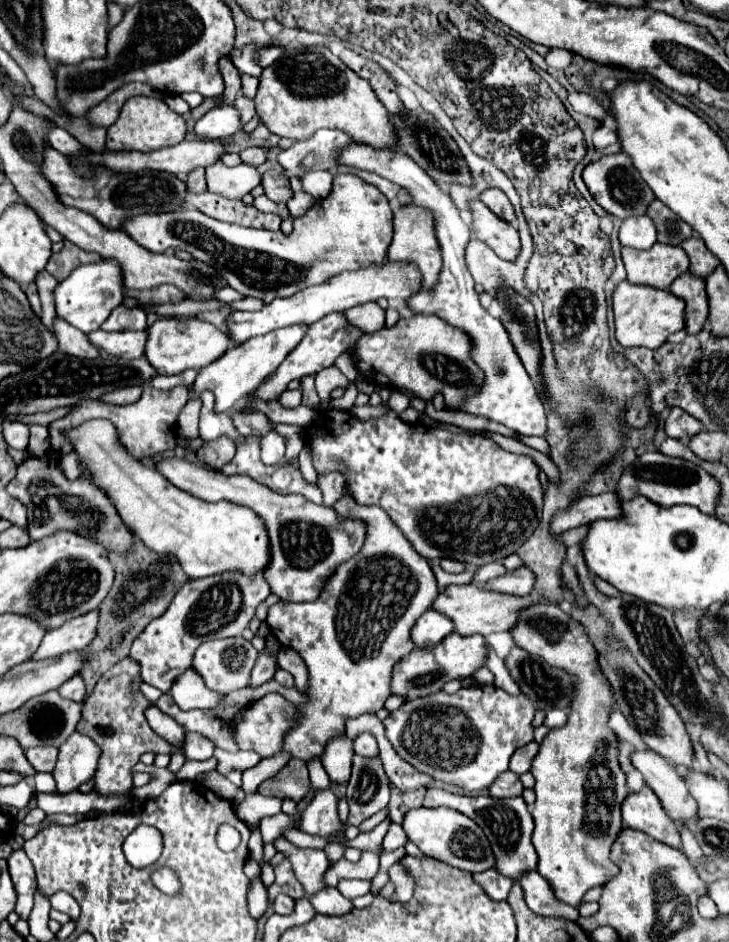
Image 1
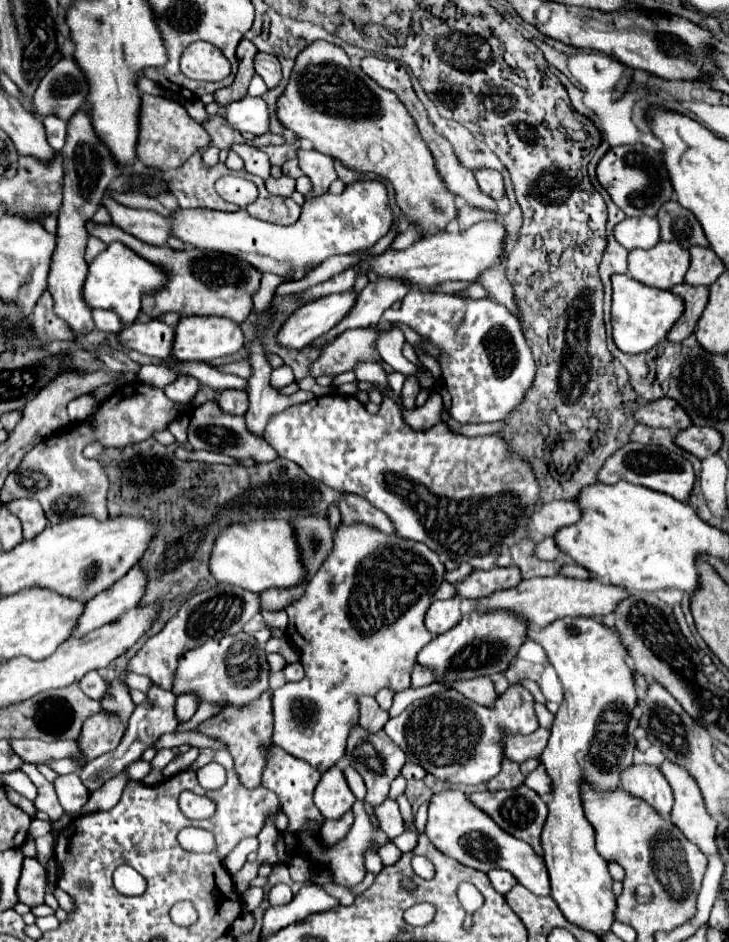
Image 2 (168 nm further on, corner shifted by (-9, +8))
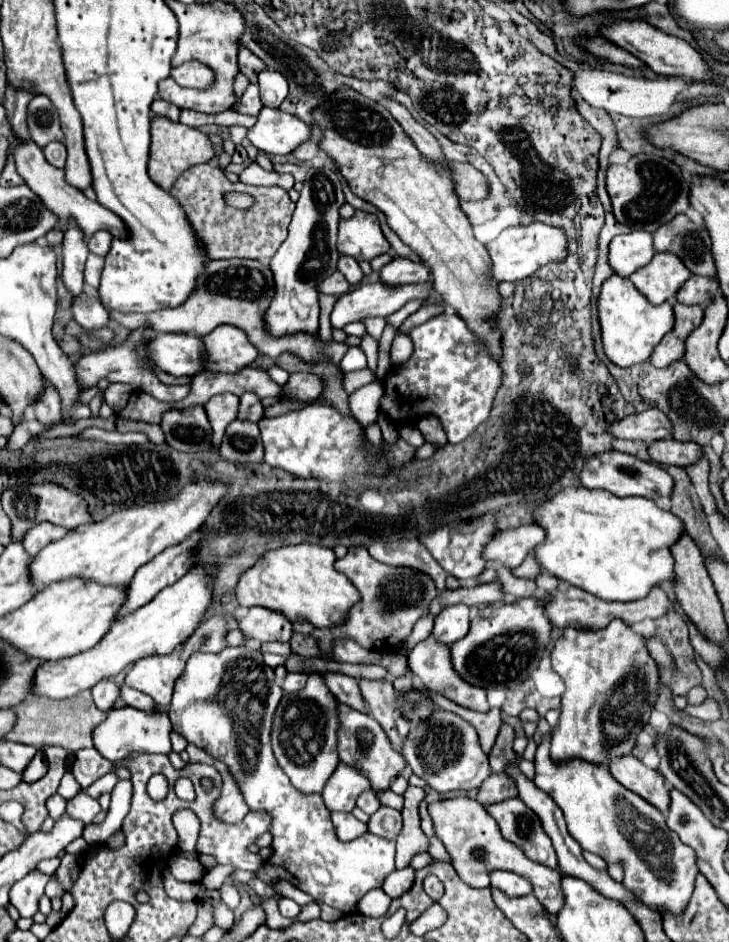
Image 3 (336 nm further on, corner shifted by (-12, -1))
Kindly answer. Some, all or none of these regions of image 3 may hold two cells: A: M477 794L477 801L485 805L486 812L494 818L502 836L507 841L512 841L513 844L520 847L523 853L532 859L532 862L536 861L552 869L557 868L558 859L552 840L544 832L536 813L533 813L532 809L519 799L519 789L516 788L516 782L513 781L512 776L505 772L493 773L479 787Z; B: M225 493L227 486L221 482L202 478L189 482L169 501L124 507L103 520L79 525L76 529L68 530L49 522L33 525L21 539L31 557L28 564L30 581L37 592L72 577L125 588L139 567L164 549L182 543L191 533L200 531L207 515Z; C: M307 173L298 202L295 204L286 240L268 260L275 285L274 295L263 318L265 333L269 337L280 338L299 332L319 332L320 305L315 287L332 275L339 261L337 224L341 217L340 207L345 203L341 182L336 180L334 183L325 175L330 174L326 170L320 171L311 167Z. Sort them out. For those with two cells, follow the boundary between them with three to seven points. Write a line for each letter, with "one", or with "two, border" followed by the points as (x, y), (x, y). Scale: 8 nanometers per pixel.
A: two, border (518, 797), (510, 797), (485, 806)
B: two, border (69, 532), (46, 544), (31, 558)
C: one

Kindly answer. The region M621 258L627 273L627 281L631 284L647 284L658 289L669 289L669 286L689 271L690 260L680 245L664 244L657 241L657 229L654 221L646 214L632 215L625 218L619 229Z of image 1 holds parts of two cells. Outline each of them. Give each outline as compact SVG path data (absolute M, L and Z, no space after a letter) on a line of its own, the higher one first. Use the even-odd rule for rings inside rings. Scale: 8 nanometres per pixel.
M646 214L625 218L619 229L621 246L635 250L649 250L657 241L657 229L654 221Z
M656 241L649 250L635 250L628 246L621 249L627 281L631 284L647 284L658 289L669 289L676 278L689 271L688 254L680 245Z

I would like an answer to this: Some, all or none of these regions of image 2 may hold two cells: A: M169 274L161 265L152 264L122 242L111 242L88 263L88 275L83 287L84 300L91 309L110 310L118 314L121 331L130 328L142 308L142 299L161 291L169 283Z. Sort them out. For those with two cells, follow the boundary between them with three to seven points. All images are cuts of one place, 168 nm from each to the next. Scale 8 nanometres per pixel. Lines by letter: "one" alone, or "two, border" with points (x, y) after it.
A: one

